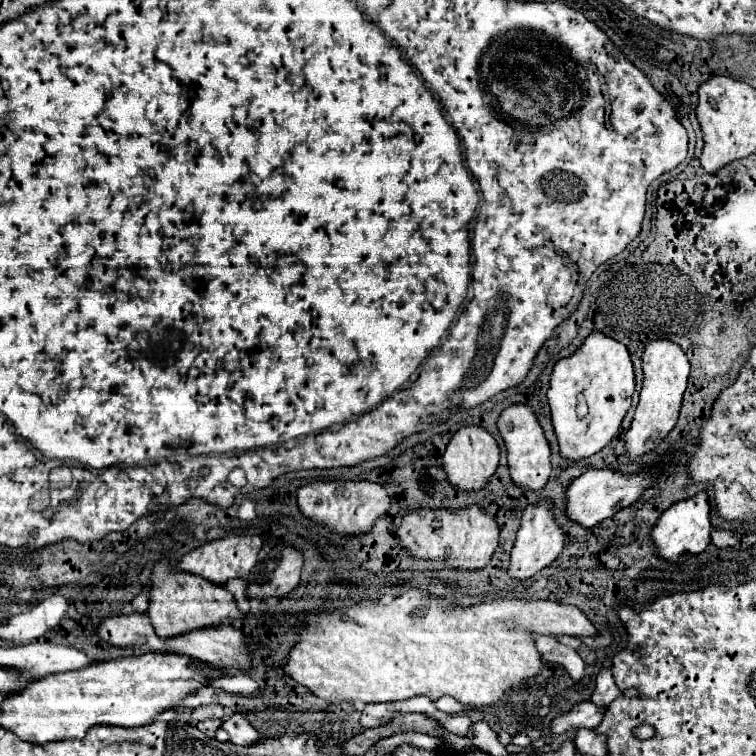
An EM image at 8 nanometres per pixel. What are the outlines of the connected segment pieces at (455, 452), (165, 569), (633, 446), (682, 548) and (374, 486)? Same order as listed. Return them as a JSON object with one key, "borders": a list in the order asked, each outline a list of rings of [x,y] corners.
{"borders":[[[[477,424],[459,428],[451,436],[447,450],[443,454],[443,468],[447,472],[447,478],[451,484],[459,486],[459,490],[479,490],[481,486],[485,486],[485,482],[495,474],[497,464],[499,464],[499,446],[493,434]]],[[[163,558],[155,564],[151,572],[151,592],[149,592],[149,610],[147,610],[155,632],[163,638],[189,632],[193,628],[223,624],[227,618],[243,618],[243,612],[237,610],[233,594],[227,592],[223,584],[213,584],[203,576],[191,572],[173,570],[173,560]]],[[[651,340],[643,352],[643,388],[639,396],[639,404],[635,408],[635,416],[631,428],[625,434],[627,452],[631,456],[639,456],[651,450],[661,438],[665,438],[677,422],[683,392],[687,388],[689,378],[689,360],[679,344],[671,340]]],[[[699,492],[693,498],[679,500],[671,508],[667,508],[651,532],[657,552],[665,560],[671,560],[671,562],[679,562],[681,556],[687,552],[689,554],[703,552],[707,548],[707,544],[711,542],[711,530],[713,530],[709,512],[711,512],[711,508],[709,508],[709,500],[707,500],[707,492]]],[[[317,480],[297,490],[297,504],[315,522],[323,522],[341,534],[359,534],[367,532],[379,516],[387,514],[389,494],[383,484],[369,480]]]]}

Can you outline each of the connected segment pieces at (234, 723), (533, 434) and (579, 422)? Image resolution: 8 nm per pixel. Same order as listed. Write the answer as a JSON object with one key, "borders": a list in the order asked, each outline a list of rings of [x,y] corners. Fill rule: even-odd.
{"borders":[[[[237,712],[229,720],[223,722],[223,730],[229,734],[229,742],[239,744],[239,746],[249,746],[259,740],[259,732],[249,724],[247,716]]],[[[511,404],[501,412],[497,426],[507,446],[507,462],[513,482],[529,490],[541,490],[551,476],[551,450],[535,410],[529,404]]],[[[593,330],[583,344],[567,358],[555,362],[547,400],[551,406],[551,422],[555,426],[561,454],[569,460],[589,458],[617,436],[635,392],[635,374],[625,344]],[[579,406],[587,408],[581,416]]]]}

